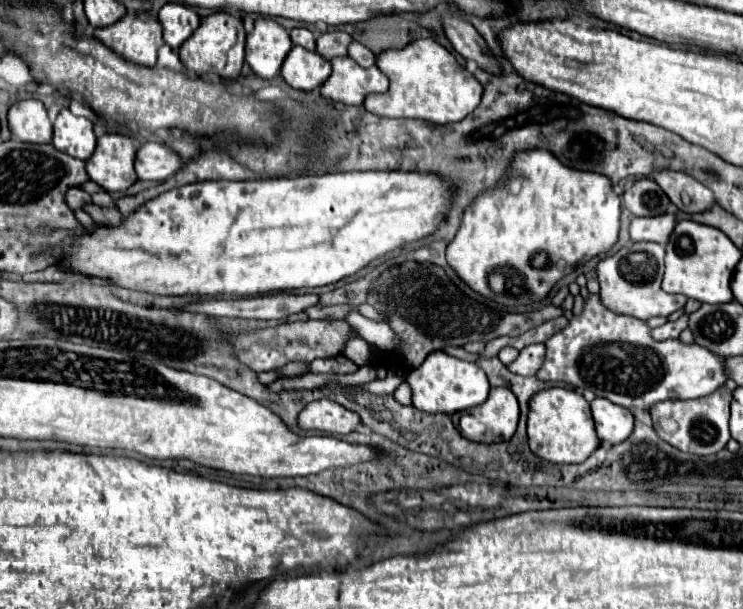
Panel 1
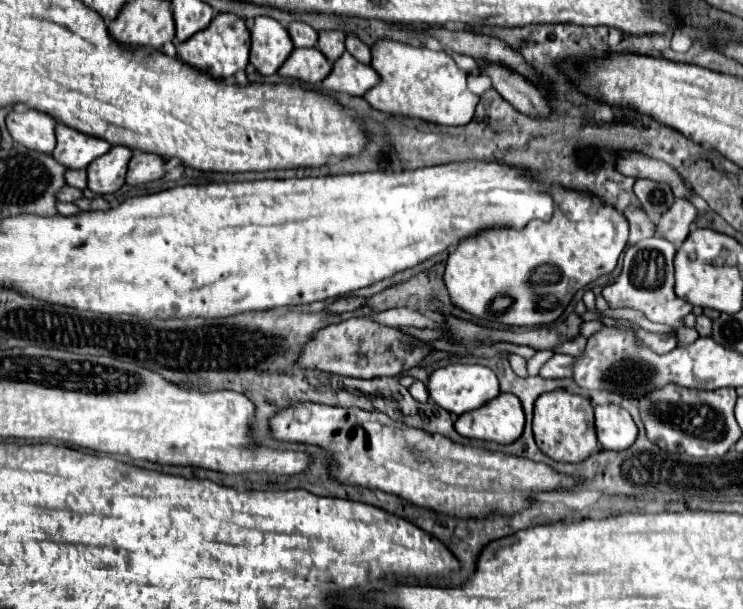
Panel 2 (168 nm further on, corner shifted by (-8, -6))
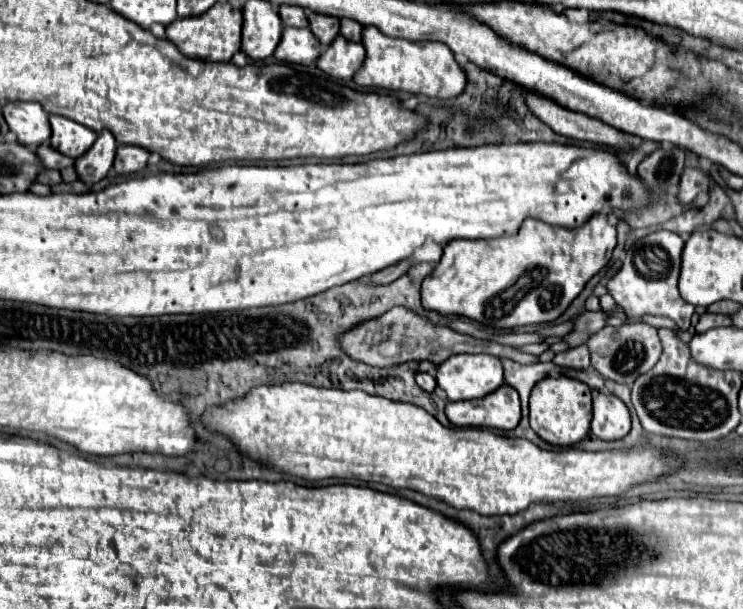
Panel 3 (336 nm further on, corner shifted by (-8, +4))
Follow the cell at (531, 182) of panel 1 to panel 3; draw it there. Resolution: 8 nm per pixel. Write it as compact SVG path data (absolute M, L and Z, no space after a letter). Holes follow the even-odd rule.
M594 214L590 216L582 226L578 228L562 228L562 226L550 226L542 220L536 220L536 218L526 218L520 226L520 230L512 236L502 236L502 238L492 238L492 240L452 240L444 246L444 256L442 260L438 262L438 266L434 268L434 272L424 278L422 282L422 302L424 302L424 308L428 310L438 310L440 314L458 314L458 316L466 316L466 318L472 318L472 320L478 320L482 324L488 324L488 326L496 326L496 328L514 328L514 326L526 326L526 324L542 324L542 322L552 322L556 320L568 306L570 302L582 292L584 284L594 276L598 274L612 258L612 250L616 248L616 240L618 240L618 230L616 226L612 226L608 222L608 216L606 214Z

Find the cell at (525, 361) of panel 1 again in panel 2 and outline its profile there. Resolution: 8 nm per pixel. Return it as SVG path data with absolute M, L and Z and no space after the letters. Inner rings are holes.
M554 354L540 370L540 376L544 378L570 378L572 376L572 364L574 356L568 354Z

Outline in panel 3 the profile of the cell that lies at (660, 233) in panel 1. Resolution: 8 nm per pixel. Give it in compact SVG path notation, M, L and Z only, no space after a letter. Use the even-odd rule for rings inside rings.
M686 168L680 180L680 192L678 192L678 200L680 204L690 204L700 192L708 190L708 182L710 178L698 170L698 168Z

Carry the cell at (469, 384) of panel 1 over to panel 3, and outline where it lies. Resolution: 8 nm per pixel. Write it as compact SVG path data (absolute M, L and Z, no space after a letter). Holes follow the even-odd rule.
M456 354L438 366L436 382L446 392L448 400L474 400L474 398L482 398L482 396L494 392L498 386L504 384L504 378L502 378L500 360L496 356L490 356L490 354Z

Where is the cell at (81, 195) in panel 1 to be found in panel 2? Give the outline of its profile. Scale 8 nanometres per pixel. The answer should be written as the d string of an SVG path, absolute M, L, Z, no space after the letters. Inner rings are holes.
M66 186L66 188L60 188L60 192L56 194L56 198L60 202L76 202L78 198L82 198L82 192L78 188L72 188L72 186Z

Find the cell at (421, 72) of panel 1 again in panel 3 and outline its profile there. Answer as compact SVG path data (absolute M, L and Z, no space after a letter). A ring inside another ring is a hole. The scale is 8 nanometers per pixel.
M366 26L362 32L362 44L366 48L366 60L354 78L358 86L424 94L428 98L440 100L456 98L466 88L466 72L458 66L448 46L440 42L408 42L402 38L390 38L382 34L376 26Z

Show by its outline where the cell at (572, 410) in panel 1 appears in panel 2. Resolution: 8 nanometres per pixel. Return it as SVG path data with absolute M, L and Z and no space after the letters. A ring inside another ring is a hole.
M566 390L548 392L540 396L540 400L536 400L532 430L538 448L558 462L582 462L598 446L594 430L594 408L590 400L578 394L570 394Z

